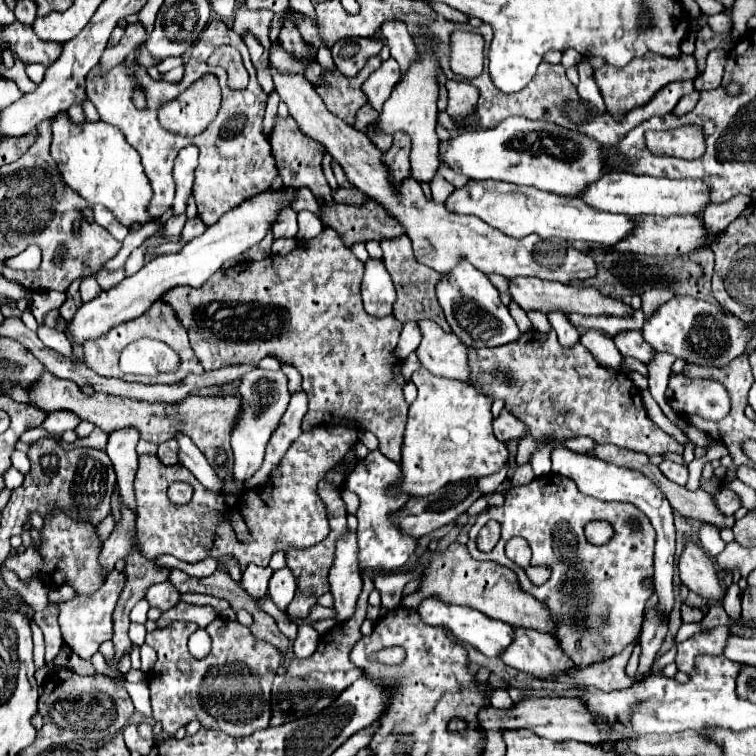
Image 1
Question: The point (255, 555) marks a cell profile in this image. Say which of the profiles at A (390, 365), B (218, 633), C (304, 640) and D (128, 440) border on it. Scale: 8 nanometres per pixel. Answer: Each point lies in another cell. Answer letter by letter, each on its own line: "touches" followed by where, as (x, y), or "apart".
A: touches (332, 424)
B: apart
C: apart
D: touches (133, 487)

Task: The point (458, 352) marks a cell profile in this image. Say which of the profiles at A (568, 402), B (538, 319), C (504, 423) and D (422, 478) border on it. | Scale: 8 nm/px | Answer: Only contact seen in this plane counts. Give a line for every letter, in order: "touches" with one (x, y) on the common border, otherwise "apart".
A: touches (468, 365)
B: apart
C: apart
D: touches (442, 376)

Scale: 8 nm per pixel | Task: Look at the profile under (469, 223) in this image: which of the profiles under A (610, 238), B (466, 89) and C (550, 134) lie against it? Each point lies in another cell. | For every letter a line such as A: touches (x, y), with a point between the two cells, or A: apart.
A: touches (505, 233)
B: apart
C: apart

